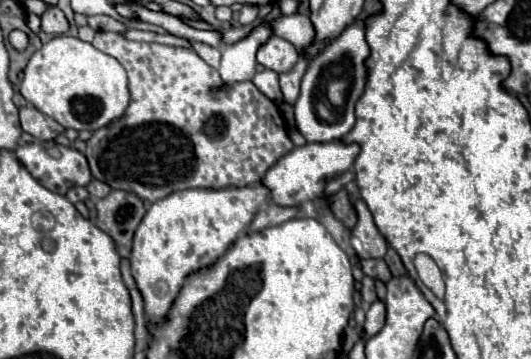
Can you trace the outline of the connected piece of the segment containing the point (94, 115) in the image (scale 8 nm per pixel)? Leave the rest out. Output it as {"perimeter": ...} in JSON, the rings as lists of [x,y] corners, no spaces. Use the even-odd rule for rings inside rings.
{"perimeter":[[[57,35],[45,43],[25,67],[19,93],[35,109],[61,123],[65,129],[95,131],[121,117],[129,105],[127,73],[123,65],[107,53],[97,51],[91,43],[77,37]]]}

